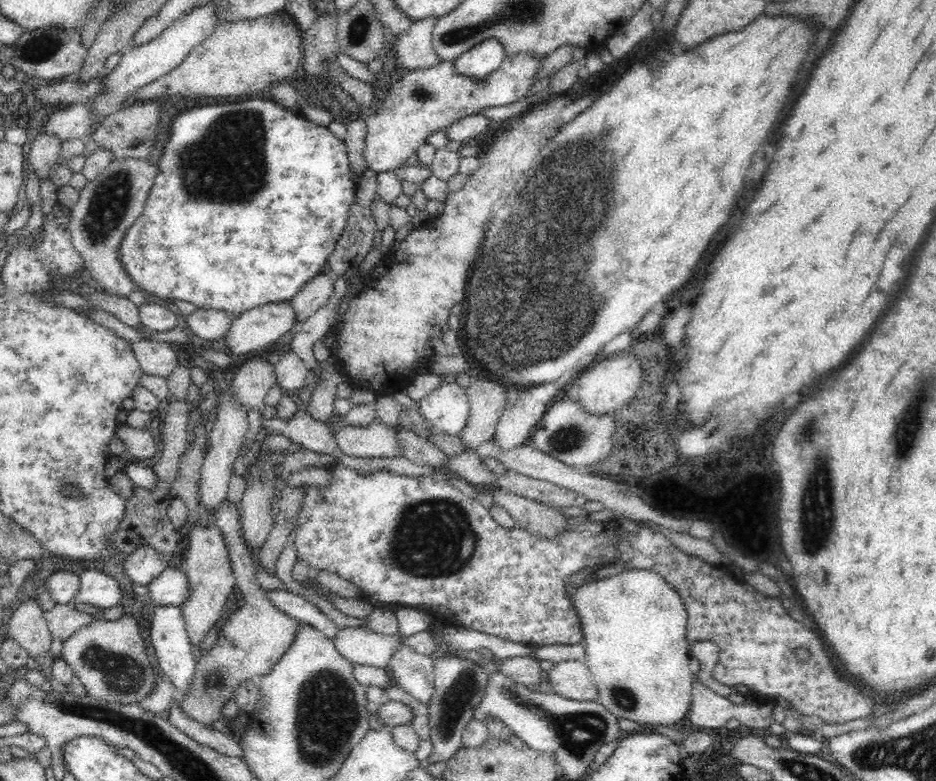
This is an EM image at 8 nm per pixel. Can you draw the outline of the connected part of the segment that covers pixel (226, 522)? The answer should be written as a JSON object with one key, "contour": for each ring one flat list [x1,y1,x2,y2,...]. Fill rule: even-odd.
{"contour":[[224,498,224,502,214,508,212,525,220,529,222,541,228,549,228,561,232,567,234,586,244,594,245,604,241,609,225,617,219,627,219,634,207,656,202,655,195,666,193,685,179,704,182,710,198,723,209,726,214,720,223,720,220,709,225,702,232,700,234,690,244,680,264,676,286,654,298,634,301,623,276,608,264,597,264,591,256,580,256,569,252,562,252,554,242,539,241,507]]}

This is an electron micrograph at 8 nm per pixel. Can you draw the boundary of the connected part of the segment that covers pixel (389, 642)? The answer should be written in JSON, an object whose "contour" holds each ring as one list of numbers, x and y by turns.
{"contour":[[348,627,340,629,333,641,338,652,351,664,383,669,396,651,408,645,404,639,402,634,386,636,364,627]]}

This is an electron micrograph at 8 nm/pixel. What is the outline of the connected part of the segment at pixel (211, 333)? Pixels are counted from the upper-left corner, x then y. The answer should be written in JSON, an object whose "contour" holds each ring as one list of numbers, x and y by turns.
{"contour":[[198,310,185,317,188,329,203,341,215,341,224,338,230,329,231,321,224,312,216,310]]}

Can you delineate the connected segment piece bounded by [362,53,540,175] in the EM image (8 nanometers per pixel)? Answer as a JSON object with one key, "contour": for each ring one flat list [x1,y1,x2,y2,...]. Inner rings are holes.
{"contour":[[520,53,511,59,505,57,500,68,493,72,485,83,470,81,460,75,456,75,453,64,450,61,441,61,435,67,427,69,409,69,402,80,392,82,394,90,387,93,382,103,382,108,378,109,365,119,366,132,364,132,364,146,362,146,362,157,366,161,366,168,372,170,377,175,381,172,395,171,398,167,404,166,412,161,415,150,424,144,424,138,436,130,446,130,452,122,458,118,472,115,472,112,480,108,490,108,490,106,506,106,522,98,532,87,534,72,538,70,540,62,532,59,530,55]]}

